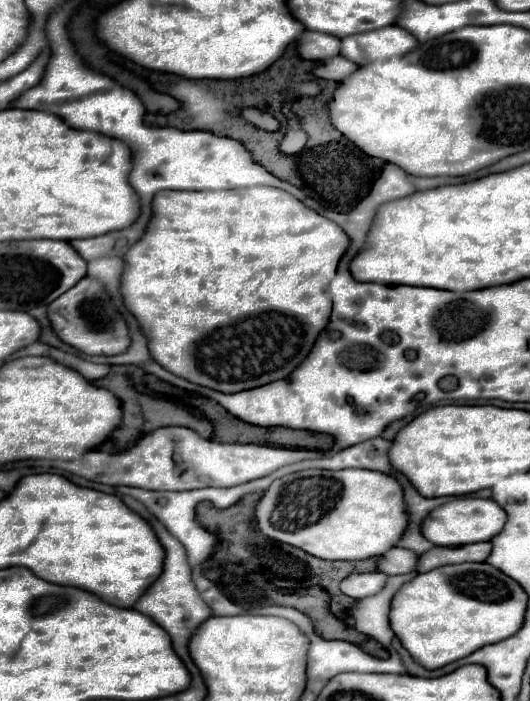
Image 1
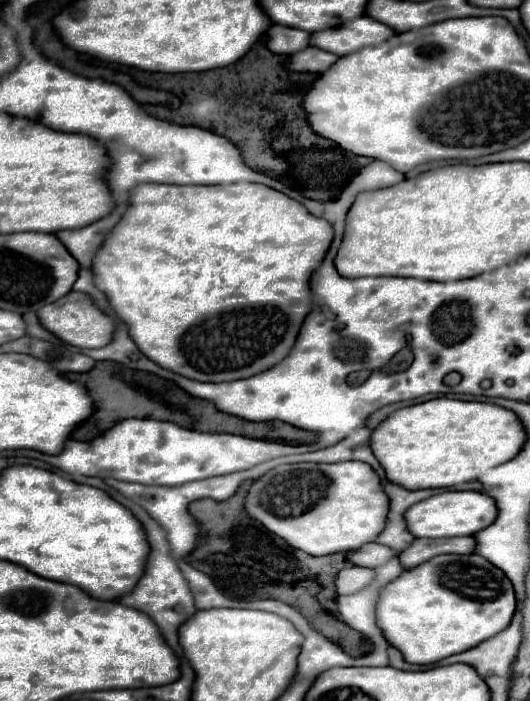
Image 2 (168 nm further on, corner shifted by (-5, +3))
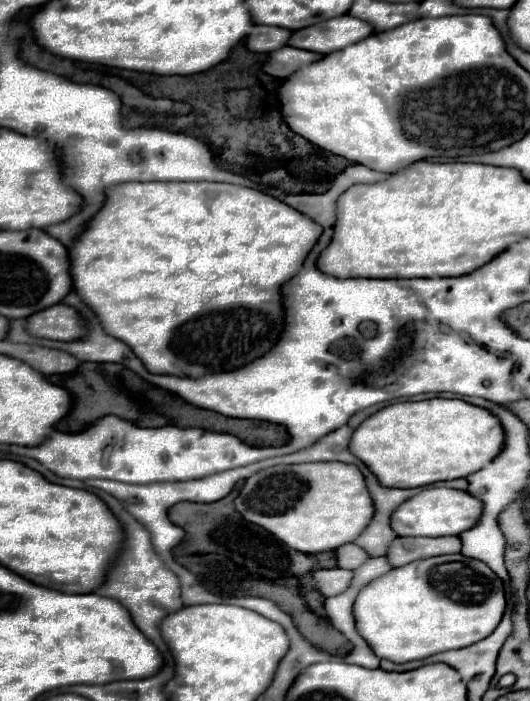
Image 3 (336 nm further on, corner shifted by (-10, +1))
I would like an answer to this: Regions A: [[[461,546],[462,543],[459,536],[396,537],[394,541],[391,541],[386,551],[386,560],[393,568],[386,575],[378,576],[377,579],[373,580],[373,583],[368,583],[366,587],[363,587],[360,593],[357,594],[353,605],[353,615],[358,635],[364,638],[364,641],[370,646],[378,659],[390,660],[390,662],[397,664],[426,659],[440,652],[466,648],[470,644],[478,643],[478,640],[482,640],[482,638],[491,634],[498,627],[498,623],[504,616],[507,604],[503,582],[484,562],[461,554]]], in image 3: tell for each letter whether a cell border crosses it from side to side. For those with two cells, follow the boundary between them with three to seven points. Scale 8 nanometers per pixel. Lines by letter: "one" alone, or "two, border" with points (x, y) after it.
A: two, border (460, 553), (448, 553), (416, 559), (393, 568)

